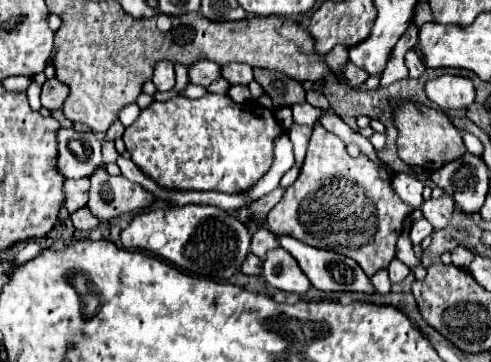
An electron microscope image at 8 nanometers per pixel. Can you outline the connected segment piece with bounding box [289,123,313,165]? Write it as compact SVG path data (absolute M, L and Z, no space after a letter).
M293 123L291 129L289 129L289 139L295 147L295 161L297 165L303 163L305 159L305 151L307 151L307 143L309 143L309 137L313 133L313 127L309 125L299 125L299 123Z

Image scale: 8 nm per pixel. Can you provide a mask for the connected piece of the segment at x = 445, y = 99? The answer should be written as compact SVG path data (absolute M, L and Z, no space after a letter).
M443 75L429 81L425 93L443 109L467 109L475 101L473 81L459 75Z

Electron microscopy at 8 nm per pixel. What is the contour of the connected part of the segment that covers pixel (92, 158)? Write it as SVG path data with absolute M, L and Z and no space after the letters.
M61 129L59 135L57 167L67 179L91 177L103 167L101 141L95 133L79 133L75 129Z

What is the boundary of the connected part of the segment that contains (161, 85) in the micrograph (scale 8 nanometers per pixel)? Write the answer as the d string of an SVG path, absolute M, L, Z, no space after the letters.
M159 61L155 65L153 77L151 81L155 83L155 87L159 91L171 91L175 87L175 71L173 71L173 63L171 61Z

